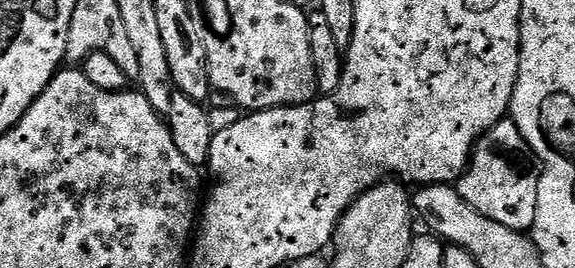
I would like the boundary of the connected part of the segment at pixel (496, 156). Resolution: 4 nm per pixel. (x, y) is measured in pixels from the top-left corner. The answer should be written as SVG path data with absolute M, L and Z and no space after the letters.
M504 118L479 138L456 187L464 202L484 218L492 218L492 222L500 222L500 226L508 226L517 232L529 233L536 222L539 175L540 168L528 142L513 120Z

